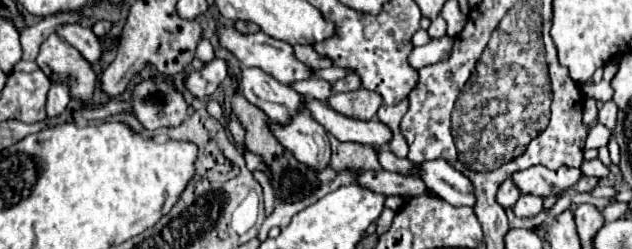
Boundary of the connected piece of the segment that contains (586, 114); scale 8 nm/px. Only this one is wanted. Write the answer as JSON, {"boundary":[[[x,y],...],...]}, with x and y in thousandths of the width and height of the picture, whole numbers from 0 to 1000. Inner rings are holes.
{"boundary":[[[929,394],[926,426],[922,426],[922,474],[926,498],[938,498],[945,482],[945,426],[941,426],[941,394]]]}

